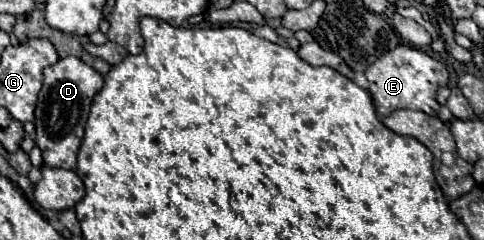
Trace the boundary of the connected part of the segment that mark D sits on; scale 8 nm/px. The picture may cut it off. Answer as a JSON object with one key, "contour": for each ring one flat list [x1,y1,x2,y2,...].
{"contour":[[64,57,56,65,44,69,44,85,36,105,36,145,42,149,42,159,50,167,74,169,76,153,84,137,84,125,92,105,92,97,102,89,102,75,80,61,78,57]]}

